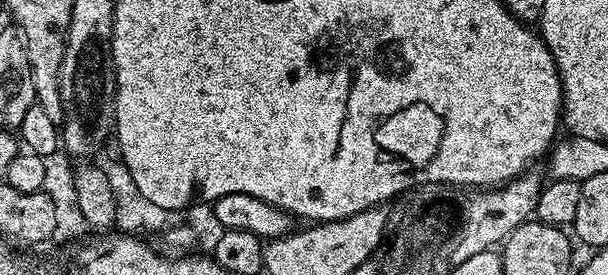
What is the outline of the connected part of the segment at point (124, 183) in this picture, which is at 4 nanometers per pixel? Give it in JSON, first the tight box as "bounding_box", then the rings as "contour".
{"bounding_box":[94,131,224,252],"contour":[[[110,131],[103,142],[100,143],[101,149],[95,154],[94,162],[100,169],[103,170],[110,188],[112,188],[113,196],[115,198],[115,227],[126,234],[133,234],[135,236],[150,232],[154,235],[162,233],[163,230],[168,230],[174,226],[179,226],[185,222],[185,225],[192,228],[195,235],[198,237],[199,247],[206,252],[213,252],[223,235],[224,228],[217,219],[215,210],[211,203],[194,203],[183,211],[170,210],[161,208],[158,204],[153,204],[152,200],[147,200],[144,196],[139,195],[139,189],[136,188],[135,182],[131,178],[131,173],[128,168],[121,162],[119,156],[121,150],[119,140],[115,132]]]}

